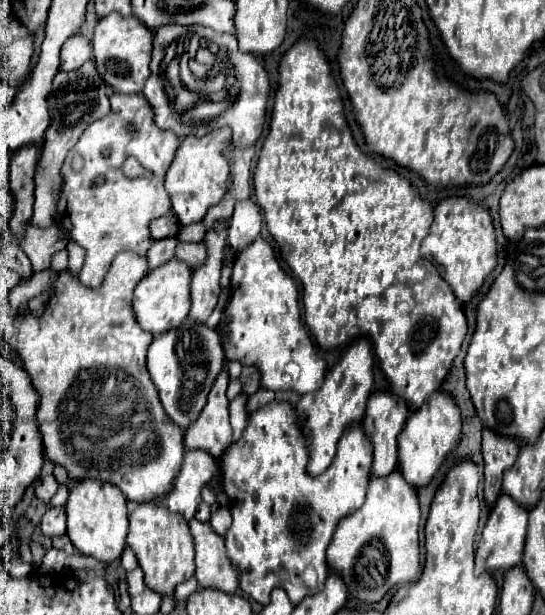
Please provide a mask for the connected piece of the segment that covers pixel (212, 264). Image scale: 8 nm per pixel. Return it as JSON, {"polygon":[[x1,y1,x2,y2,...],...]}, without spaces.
{"polygon":[[212,230,204,238,208,246,208,260,194,270,192,274,192,304,188,320,206,322,212,314,218,292,220,292,220,268,222,268,222,250,226,246,226,232]]}

